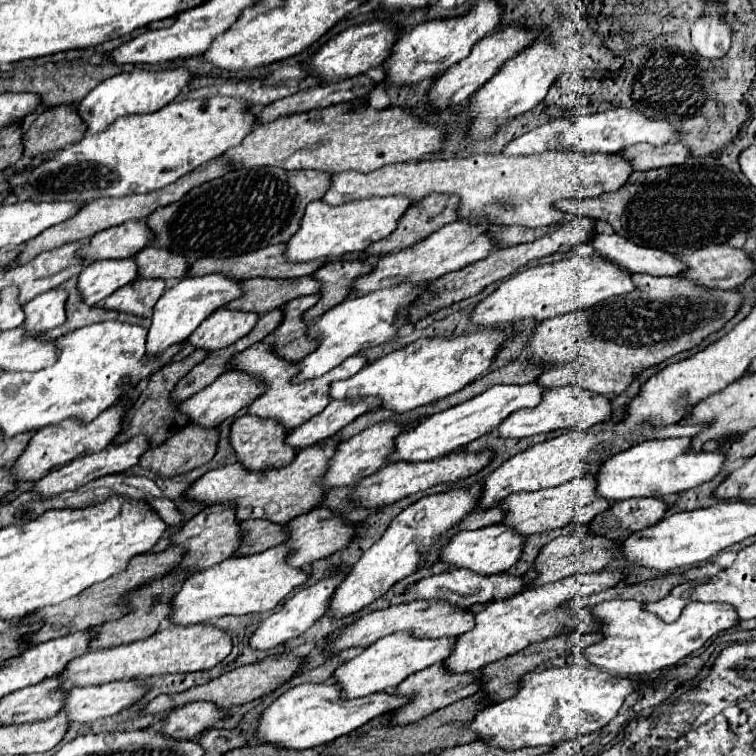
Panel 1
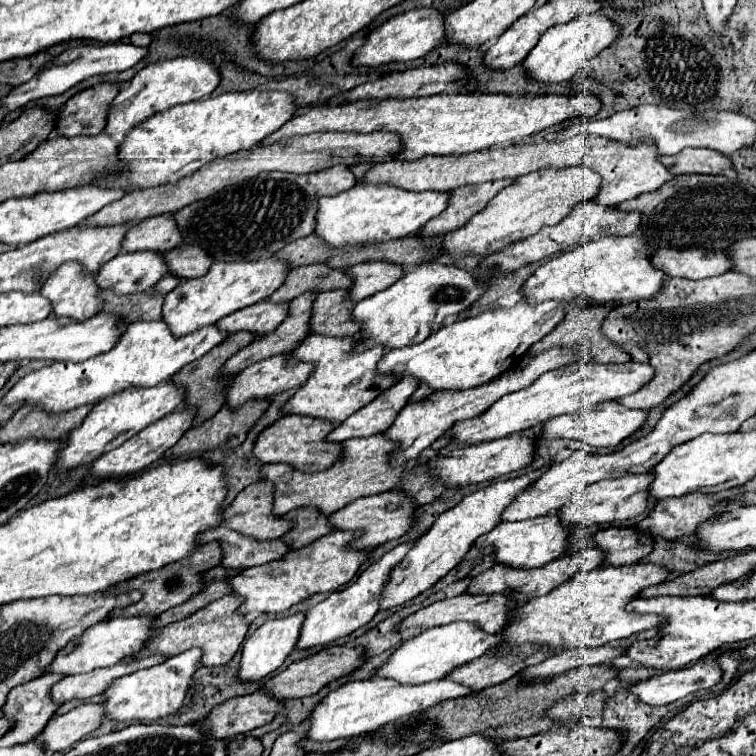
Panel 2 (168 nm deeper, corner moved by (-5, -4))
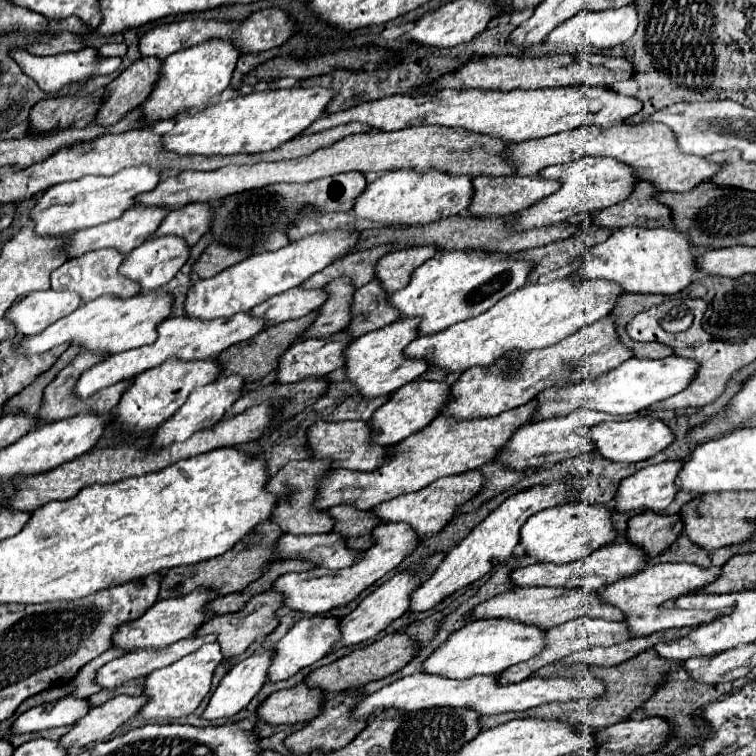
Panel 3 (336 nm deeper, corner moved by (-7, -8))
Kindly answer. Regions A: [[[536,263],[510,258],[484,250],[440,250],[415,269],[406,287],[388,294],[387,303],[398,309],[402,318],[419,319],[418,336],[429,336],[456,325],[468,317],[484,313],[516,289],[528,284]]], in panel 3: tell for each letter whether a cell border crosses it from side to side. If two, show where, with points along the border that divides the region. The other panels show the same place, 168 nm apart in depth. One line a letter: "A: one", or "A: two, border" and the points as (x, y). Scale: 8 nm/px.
A: one

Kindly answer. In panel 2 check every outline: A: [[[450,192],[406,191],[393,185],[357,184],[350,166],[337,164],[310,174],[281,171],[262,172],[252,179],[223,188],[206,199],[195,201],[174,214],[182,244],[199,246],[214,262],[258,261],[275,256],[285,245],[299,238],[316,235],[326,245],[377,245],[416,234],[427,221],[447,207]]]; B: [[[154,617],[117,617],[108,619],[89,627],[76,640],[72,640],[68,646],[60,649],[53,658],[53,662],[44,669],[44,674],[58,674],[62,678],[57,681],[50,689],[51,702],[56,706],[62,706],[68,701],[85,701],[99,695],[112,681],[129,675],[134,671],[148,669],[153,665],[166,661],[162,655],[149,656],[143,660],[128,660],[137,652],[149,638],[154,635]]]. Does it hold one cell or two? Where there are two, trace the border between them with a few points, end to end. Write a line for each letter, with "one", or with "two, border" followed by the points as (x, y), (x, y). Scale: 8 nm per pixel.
A: two, border (356, 184), (342, 192), (326, 195), (318, 200), (314, 233)
B: two, border (123, 660), (109, 666), (100, 666), (86, 672), (62, 676)

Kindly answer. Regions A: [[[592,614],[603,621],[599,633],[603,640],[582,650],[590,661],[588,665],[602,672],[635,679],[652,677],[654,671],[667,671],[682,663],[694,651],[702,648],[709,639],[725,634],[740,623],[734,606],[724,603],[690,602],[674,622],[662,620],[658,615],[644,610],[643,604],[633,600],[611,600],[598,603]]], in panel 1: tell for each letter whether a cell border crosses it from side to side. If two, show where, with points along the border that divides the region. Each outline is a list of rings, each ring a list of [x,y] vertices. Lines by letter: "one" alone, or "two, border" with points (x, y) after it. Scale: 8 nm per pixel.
A: one

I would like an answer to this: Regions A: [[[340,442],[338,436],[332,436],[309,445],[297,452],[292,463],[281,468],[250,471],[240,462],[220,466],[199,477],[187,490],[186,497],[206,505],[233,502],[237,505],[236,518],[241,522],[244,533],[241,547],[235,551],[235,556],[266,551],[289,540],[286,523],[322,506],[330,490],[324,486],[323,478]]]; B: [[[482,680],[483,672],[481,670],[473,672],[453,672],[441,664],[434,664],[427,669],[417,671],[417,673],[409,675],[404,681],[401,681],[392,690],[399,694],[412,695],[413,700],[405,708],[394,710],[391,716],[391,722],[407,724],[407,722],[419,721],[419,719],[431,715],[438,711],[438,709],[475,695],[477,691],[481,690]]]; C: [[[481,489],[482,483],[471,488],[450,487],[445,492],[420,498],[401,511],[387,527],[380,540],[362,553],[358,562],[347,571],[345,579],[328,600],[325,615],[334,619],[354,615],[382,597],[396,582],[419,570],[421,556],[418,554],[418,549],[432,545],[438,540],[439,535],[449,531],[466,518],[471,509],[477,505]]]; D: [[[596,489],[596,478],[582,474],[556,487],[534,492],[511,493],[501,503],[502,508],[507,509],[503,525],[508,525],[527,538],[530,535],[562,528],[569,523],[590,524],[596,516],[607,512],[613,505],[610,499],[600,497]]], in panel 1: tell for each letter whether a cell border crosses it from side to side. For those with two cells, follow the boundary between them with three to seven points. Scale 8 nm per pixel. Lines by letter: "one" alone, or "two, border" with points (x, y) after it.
A: two, border (241, 522), (252, 518), (268, 518), (284, 525)
B: one
C: one
D: one

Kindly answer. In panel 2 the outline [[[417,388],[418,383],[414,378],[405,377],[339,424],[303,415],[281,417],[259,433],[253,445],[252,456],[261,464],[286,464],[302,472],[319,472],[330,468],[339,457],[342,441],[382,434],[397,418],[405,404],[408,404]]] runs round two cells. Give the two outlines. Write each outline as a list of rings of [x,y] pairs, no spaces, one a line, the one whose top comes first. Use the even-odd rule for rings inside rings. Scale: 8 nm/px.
[[[405,377],[390,389],[385,389],[374,401],[336,424],[326,438],[330,443],[341,443],[351,438],[367,438],[382,434],[397,418],[397,414],[408,404],[411,395],[418,388],[417,381]]]
[[[287,415],[263,429],[255,439],[252,456],[261,464],[286,464],[302,472],[319,472],[330,468],[341,452],[340,443],[326,441],[336,424],[303,415]]]

